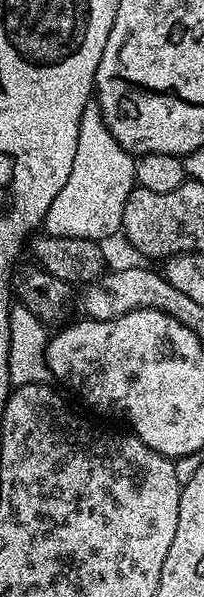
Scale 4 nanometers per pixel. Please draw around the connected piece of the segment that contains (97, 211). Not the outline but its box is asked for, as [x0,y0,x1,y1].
[43,106,130,241]

